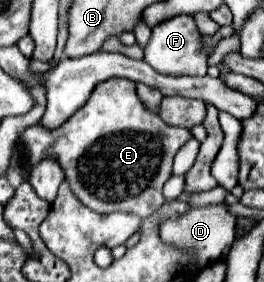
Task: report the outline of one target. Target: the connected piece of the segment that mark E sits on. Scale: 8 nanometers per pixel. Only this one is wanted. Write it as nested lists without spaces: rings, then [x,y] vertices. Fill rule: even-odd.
[[[110,78],[100,82],[92,90],[88,102],[80,110],[76,110],[74,116],[70,116],[60,128],[44,130],[42,124],[34,124],[20,134],[20,138],[16,140],[16,148],[24,154],[22,168],[26,168],[26,176],[44,158],[54,158],[56,162],[60,162],[70,190],[90,210],[126,212],[148,218],[156,212],[156,208],[166,204],[166,198],[162,196],[162,186],[172,174],[172,160],[180,144],[184,144],[188,138],[192,138],[188,128],[168,126],[164,120],[160,120],[160,116],[150,114],[150,110],[142,106],[136,96],[136,82],[128,78]]]

